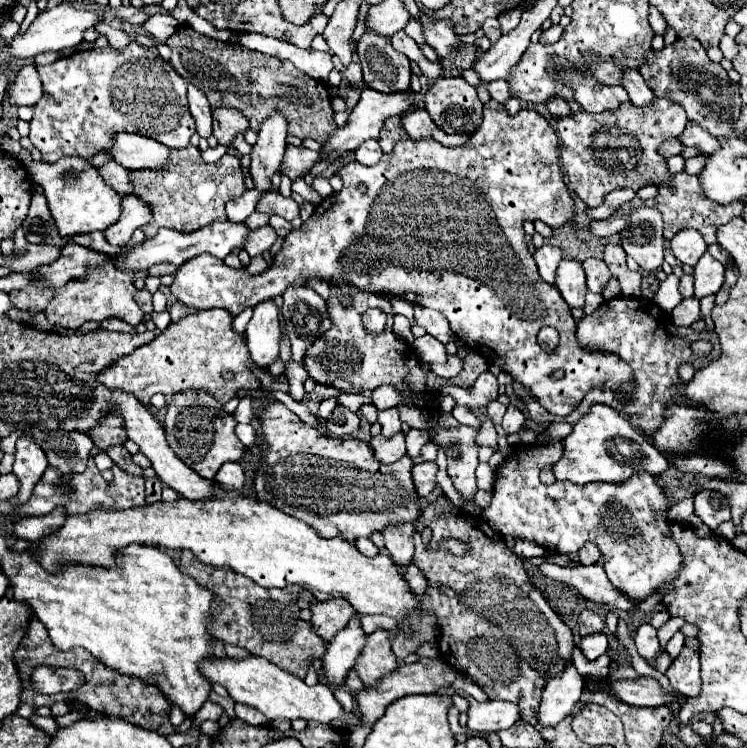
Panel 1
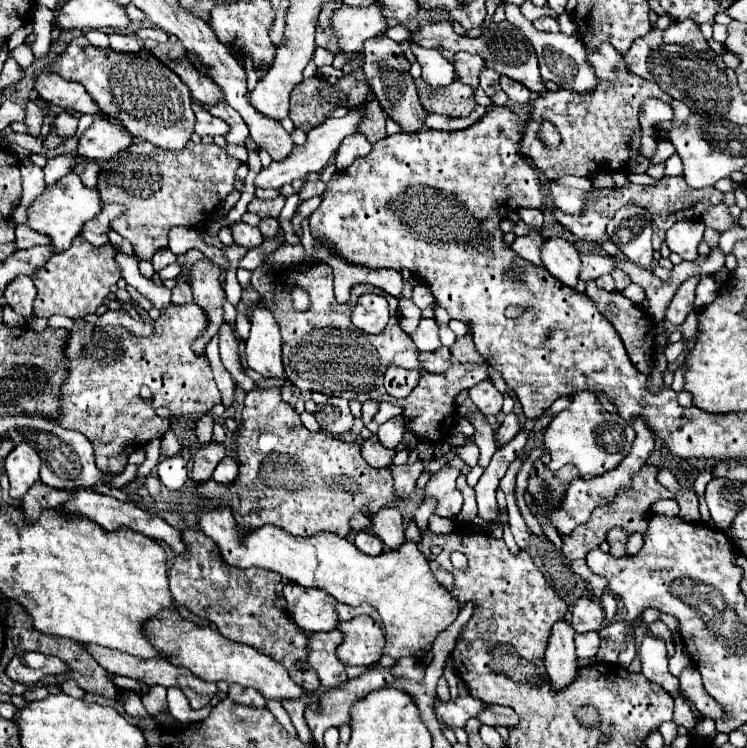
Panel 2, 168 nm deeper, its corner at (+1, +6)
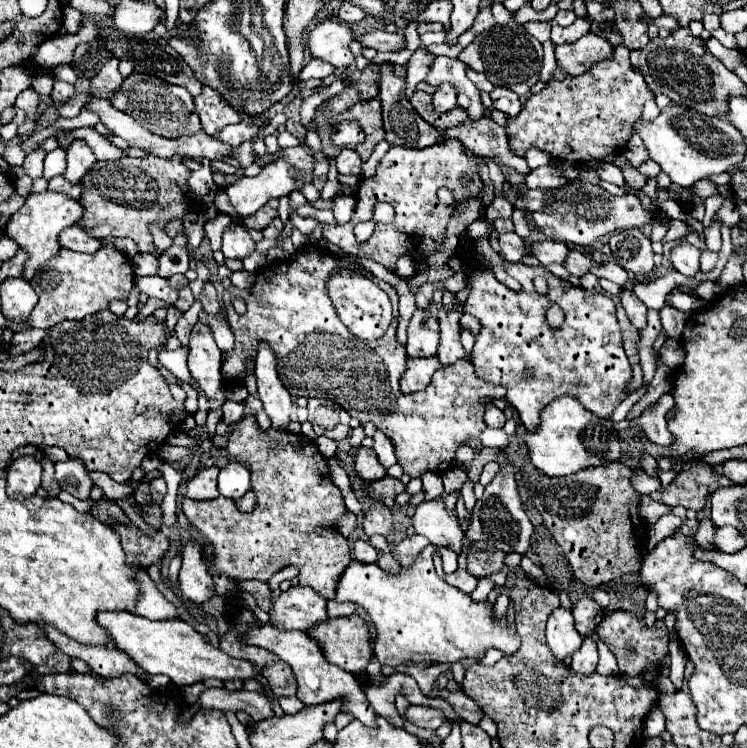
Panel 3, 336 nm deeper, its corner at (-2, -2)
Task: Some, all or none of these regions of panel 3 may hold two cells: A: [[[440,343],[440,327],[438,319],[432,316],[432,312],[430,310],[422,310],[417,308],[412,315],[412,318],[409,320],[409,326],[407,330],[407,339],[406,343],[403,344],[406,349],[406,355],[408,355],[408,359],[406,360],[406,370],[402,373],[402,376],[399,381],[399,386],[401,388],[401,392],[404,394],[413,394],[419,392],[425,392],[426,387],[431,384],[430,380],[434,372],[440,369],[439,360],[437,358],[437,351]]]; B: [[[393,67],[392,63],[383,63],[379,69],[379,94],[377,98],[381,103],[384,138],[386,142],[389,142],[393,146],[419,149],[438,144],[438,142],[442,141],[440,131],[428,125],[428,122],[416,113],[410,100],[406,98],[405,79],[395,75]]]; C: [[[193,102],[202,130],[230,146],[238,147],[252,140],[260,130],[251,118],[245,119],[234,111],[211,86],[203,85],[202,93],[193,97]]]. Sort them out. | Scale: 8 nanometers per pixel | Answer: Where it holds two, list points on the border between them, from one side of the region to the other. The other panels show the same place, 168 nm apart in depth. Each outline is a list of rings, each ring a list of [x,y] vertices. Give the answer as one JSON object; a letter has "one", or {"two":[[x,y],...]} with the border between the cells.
{"A":{"two":[[436,356],[422,357],[409,358]]},"B":"one","C":{"two":[[244,118],[236,123],[226,125],[217,136]]}}

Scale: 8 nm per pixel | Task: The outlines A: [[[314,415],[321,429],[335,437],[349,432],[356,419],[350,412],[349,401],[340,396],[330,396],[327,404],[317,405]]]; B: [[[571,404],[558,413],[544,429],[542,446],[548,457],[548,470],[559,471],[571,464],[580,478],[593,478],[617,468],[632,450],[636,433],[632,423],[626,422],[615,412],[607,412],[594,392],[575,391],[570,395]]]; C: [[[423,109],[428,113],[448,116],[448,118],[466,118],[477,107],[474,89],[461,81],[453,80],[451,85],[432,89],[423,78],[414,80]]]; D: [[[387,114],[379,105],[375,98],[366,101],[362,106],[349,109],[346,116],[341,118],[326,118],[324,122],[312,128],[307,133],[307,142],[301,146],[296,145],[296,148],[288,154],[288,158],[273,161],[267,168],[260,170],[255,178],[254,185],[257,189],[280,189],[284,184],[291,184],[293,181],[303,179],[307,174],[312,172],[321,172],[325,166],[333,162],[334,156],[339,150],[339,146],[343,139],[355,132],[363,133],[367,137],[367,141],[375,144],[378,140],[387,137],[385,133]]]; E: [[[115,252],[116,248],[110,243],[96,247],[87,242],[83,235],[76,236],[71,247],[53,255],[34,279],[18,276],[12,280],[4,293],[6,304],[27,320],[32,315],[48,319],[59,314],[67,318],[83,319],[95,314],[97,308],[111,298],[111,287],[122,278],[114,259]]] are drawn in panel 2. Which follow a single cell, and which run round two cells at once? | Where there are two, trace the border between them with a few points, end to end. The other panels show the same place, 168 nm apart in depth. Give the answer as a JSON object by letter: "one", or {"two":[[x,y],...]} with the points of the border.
{"A":"one","B":"one","C":"one","D":{"two":[[362,105],[363,119],[358,127],[359,130]]},"E":{"two":[[34,279],[33,283],[37,293],[33,302],[33,314]]}}

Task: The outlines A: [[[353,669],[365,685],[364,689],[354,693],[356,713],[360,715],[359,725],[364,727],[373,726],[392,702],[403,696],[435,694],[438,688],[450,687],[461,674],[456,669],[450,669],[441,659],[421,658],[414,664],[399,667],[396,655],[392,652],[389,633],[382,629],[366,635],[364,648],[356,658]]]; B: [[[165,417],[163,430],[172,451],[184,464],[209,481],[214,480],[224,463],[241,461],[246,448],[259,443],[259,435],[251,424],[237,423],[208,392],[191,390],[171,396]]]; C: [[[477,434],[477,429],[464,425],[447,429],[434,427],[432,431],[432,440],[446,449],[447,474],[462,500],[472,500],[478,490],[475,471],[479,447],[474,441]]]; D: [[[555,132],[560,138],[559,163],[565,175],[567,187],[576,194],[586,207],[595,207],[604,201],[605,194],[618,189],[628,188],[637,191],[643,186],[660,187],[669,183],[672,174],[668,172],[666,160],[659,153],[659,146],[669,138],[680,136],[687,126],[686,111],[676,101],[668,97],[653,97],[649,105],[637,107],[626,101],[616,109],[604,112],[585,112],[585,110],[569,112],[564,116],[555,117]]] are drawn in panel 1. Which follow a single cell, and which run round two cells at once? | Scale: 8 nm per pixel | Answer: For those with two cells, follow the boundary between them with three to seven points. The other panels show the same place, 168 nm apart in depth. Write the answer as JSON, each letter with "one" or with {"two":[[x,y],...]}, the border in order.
{"A":{"two":[[398,667],[385,673],[372,686],[365,687]]},"B":{"two":[[237,423],[234,426],[234,433],[246,447]]},"C":"one","D":"one"}

